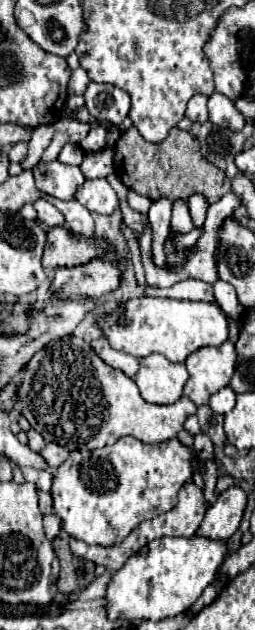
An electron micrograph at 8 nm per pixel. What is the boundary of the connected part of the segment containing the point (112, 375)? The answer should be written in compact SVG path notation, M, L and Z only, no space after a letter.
M76 336L50 342L38 350L24 368L24 378L18 388L22 416L36 432L44 434L46 442L56 442L70 452L82 446L84 450L102 448L114 444L120 436L134 436L146 444L160 444L174 438L182 430L184 420L196 414L196 404L188 398L170 406L146 402L134 380L104 364L90 344Z

